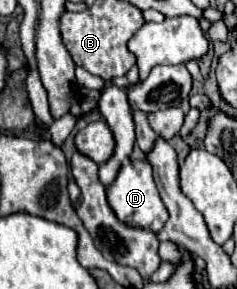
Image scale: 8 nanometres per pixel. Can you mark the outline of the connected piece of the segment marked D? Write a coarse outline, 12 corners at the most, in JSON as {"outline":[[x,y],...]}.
{"outline":[[128,161],[106,191],[116,217],[158,233],[168,211],[148,161]]}

